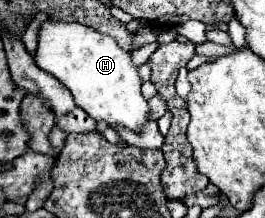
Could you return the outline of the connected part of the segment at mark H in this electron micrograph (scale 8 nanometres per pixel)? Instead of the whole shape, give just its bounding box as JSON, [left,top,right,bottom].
[34,22,152,134]

